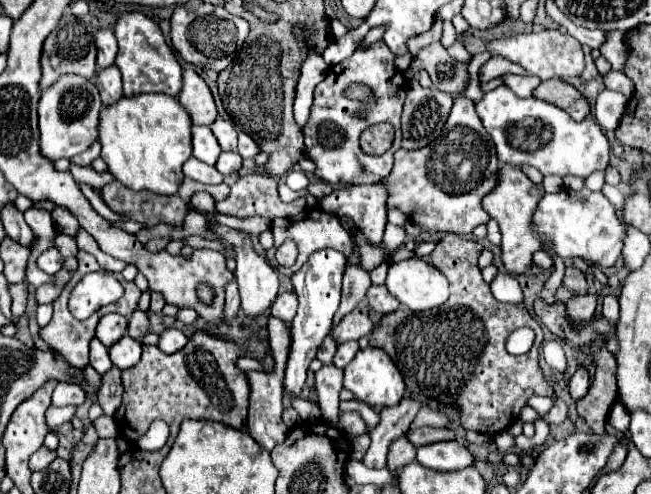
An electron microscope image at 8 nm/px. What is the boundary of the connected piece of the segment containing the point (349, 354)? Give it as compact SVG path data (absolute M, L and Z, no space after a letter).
M345 342L345 344L341 344L337 348L337 354L333 358L333 364L337 368L345 368L353 360L353 356L357 354L357 350L359 350L359 344L357 342Z

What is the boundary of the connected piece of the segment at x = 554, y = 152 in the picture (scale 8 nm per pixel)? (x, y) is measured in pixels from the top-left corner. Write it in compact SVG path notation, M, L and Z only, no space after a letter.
M505 86L485 92L477 102L477 114L493 138L497 156L503 164L529 164L541 174L555 174L561 178L567 174L587 178L595 170L605 170L609 166L611 146L591 116L587 116L583 122L575 122L561 108L533 96L519 98Z

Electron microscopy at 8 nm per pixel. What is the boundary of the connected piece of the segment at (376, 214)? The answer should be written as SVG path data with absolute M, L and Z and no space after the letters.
M383 182L333 190L331 196L317 198L317 204L325 212L351 216L369 242L381 246L387 224L387 188Z

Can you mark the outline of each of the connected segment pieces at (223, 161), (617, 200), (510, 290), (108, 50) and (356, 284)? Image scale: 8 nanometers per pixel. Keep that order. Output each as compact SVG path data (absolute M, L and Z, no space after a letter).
M221 152L221 156L219 156L219 160L217 160L217 170L221 172L221 174L235 174L235 172L239 172L241 170L241 156L239 156L239 152Z
M610 185L610 188L603 191L603 194L615 204L616 214L619 214L619 218L621 218L621 210L623 210L625 198L623 198L623 194L619 192L619 188Z
M497 274L497 278L491 282L491 292L501 302L513 302L513 304L525 302L523 290L511 274Z
M99 30L95 34L95 44L97 44L97 64L99 68L109 68L115 62L117 54L117 40L113 36L113 30Z
M355 248L353 256L349 258L349 266L343 274L343 298L345 298L345 304L339 306L337 310L337 316L333 318L333 322L337 324L345 314L349 314L353 308L357 308L357 304L361 304L367 288L371 286L371 280L369 280L369 272L365 272L363 268L357 266L359 262L359 252Z

